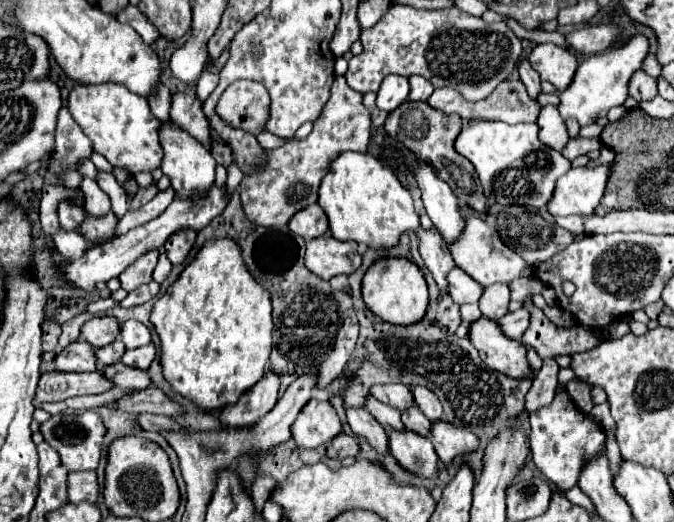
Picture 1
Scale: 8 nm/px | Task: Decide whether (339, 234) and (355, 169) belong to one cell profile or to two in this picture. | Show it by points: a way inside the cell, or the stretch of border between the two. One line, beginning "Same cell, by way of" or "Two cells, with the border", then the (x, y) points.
Same cell, by way of (344, 222)

